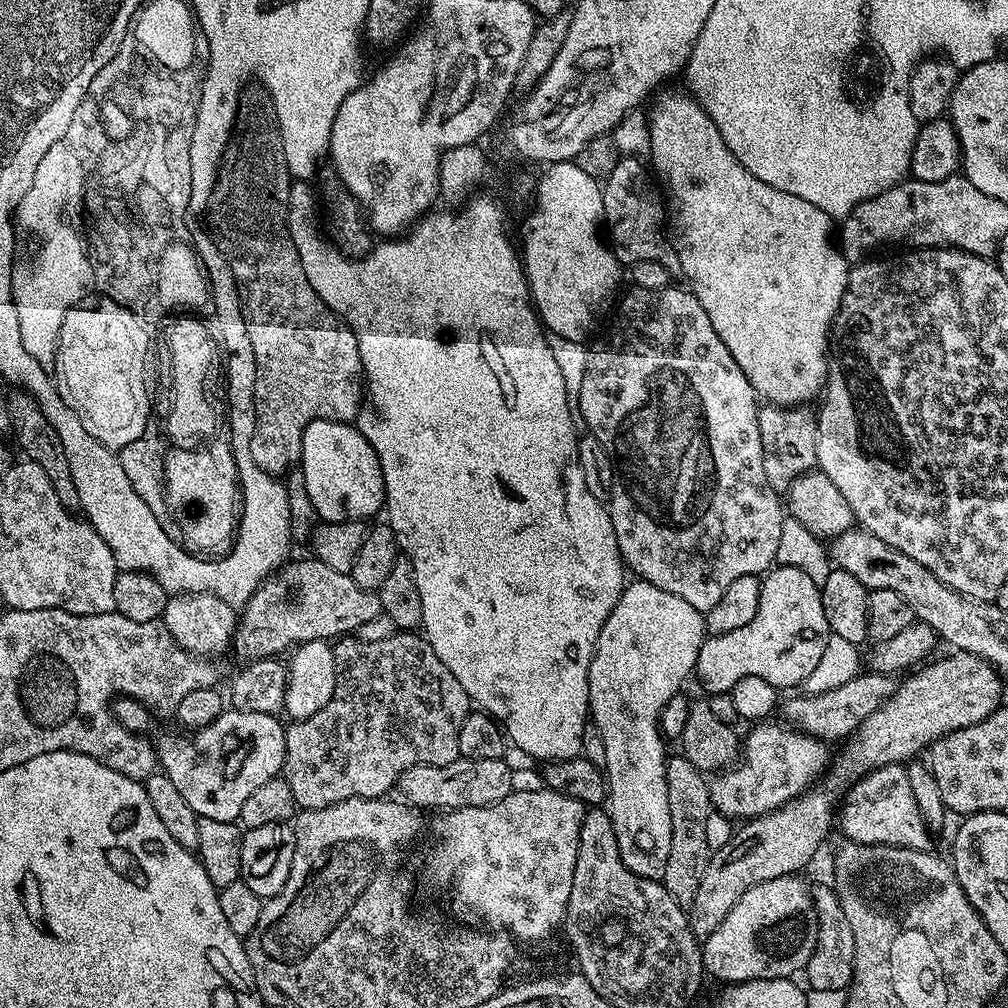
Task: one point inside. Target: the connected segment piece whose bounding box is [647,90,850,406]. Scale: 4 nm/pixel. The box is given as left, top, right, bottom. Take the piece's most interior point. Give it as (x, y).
(764, 264)

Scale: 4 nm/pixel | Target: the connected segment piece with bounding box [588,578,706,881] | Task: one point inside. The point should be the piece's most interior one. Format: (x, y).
(650, 644)

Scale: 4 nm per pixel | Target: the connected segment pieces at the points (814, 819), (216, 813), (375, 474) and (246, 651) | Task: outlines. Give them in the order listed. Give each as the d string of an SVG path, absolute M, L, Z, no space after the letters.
M959 650L951 654L953 656L944 656L933 664L925 663L919 670L905 675L905 680L901 679L897 683L896 693L882 707L874 710L874 714L870 714L870 718L866 718L862 726L856 729L854 738L847 741L848 748L841 750L837 760L835 757L830 771L823 777L822 782L809 788L802 795L796 796L790 802L786 802L781 808L741 823L744 825L741 828L739 825L733 831L732 841L713 851L710 862L706 866L706 874L702 874L702 886L698 886L698 894L694 894L694 902L687 909L689 926L692 927L692 932L697 938L710 935L718 926L718 922L722 922L722 918L730 914L734 902L738 902L738 898L742 898L746 890L762 882L770 882L774 878L803 873L803 868L815 858L820 843L827 838L828 831L834 828L834 813L837 811L842 793L855 784L861 776L887 764L903 765L919 757L921 755L919 752L923 753L935 740L941 740L943 736L954 730L962 730L966 726L974 726L982 722L982 718L986 718L993 710L1000 707L1002 703L1000 673L995 668L986 666L984 659L978 654Z
M225 710L218 718L214 718L214 722L205 728L195 729L188 737L179 736L176 732L158 737L154 740L156 759L164 775L174 782L175 788L182 793L182 798L186 798L190 810L194 810L197 816L214 818L218 822L236 822L240 819L242 802L246 802L246 798L250 798L258 786L283 773L286 738L285 725L280 724L280 719L279 715Z
M315 420L302 434L299 471L304 474L306 494L314 502L321 521L333 524L347 520L367 521L384 508L384 479L378 454L355 423L343 420Z
M289 559L280 565L272 575L260 583L258 590L242 605L236 622L236 632L232 636L232 648L241 656L244 662L266 660L279 657L279 652L299 646L308 640L331 641L333 638L343 637L345 634L355 633L356 628L364 628L375 616L381 615L380 598L376 592L366 590L354 582L347 572L330 570L320 560Z

